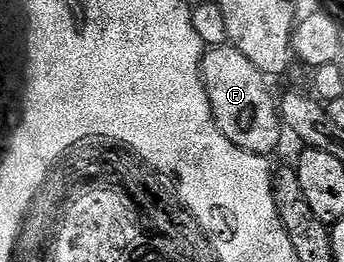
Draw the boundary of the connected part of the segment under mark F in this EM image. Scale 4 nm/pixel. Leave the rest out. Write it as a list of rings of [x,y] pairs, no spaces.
[[[229,45],[207,50],[202,56],[202,79],[210,98],[210,108],[219,129],[240,149],[253,155],[270,157],[284,136],[280,103],[270,92],[267,76],[263,75],[244,53]]]

